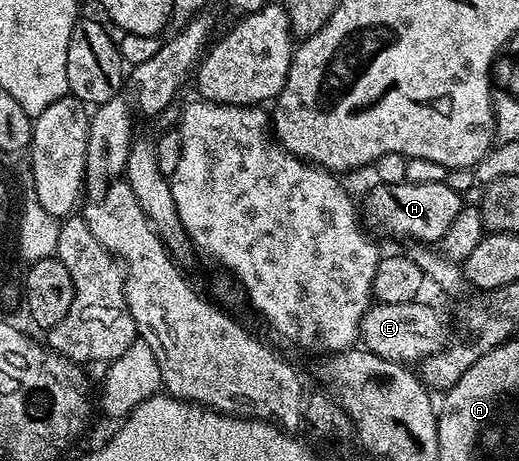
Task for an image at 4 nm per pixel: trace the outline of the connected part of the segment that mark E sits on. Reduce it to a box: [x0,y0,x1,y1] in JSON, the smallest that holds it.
[358,303,447,362]

